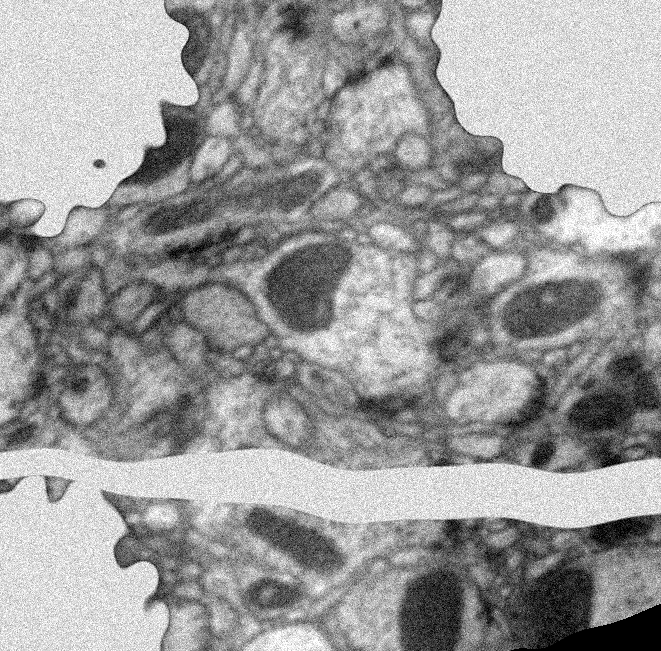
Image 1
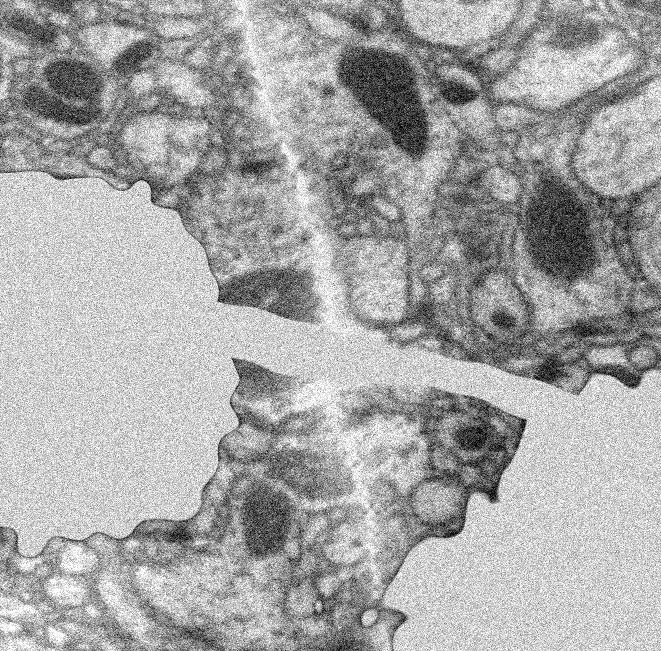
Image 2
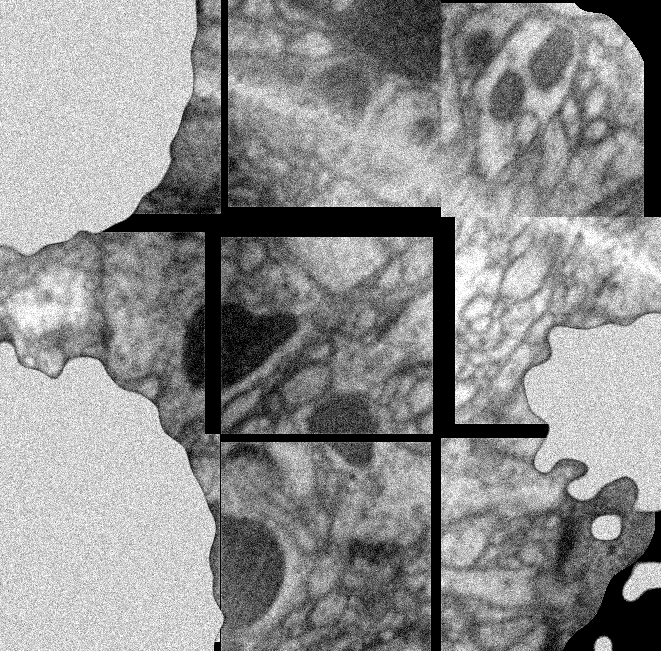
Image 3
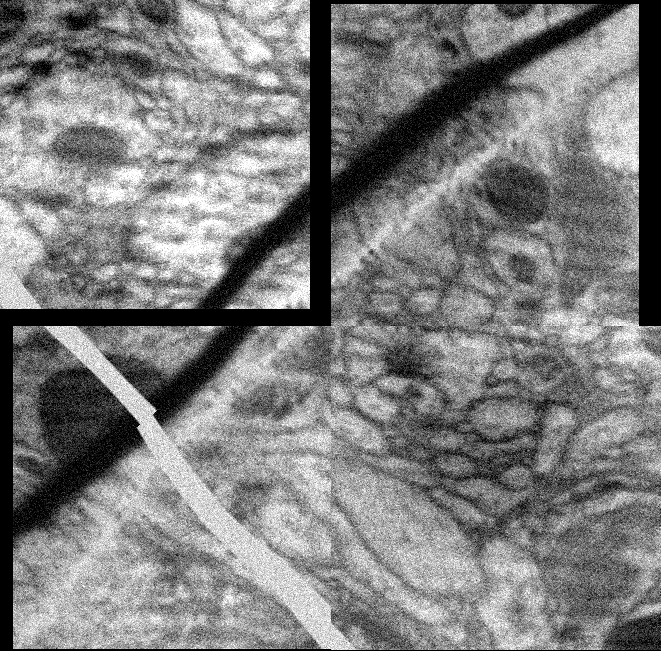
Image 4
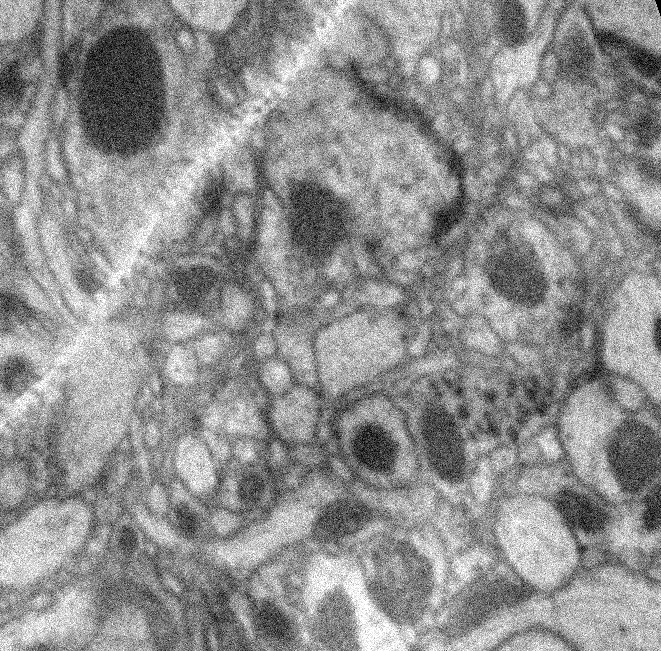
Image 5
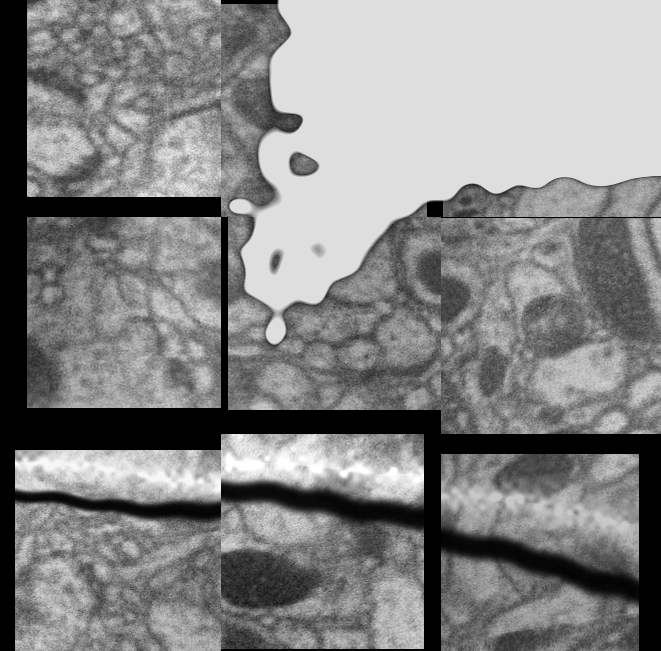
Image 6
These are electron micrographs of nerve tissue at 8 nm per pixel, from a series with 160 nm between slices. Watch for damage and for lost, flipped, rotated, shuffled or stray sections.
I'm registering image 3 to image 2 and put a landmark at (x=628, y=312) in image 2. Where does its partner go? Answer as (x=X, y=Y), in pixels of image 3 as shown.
(x=478, y=27)

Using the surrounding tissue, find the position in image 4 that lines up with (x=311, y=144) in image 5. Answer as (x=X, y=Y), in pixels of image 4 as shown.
(x=196, y=238)

